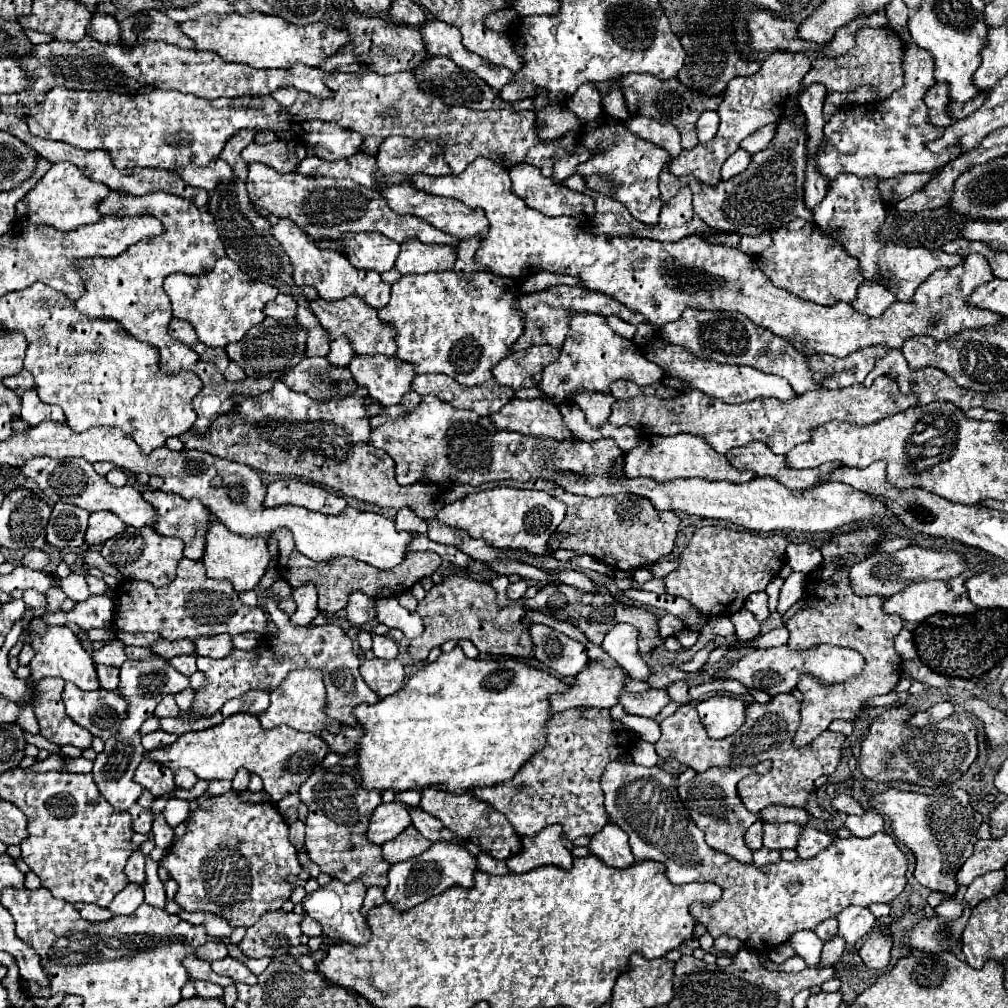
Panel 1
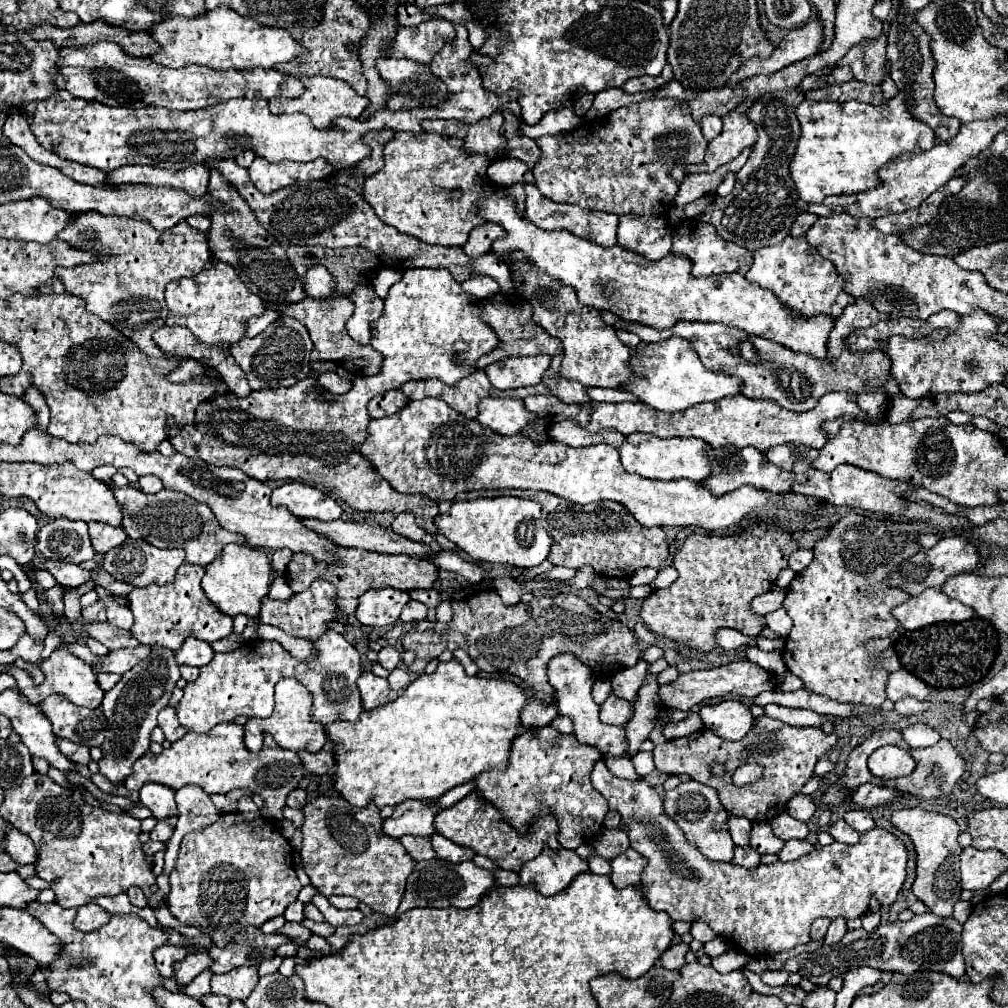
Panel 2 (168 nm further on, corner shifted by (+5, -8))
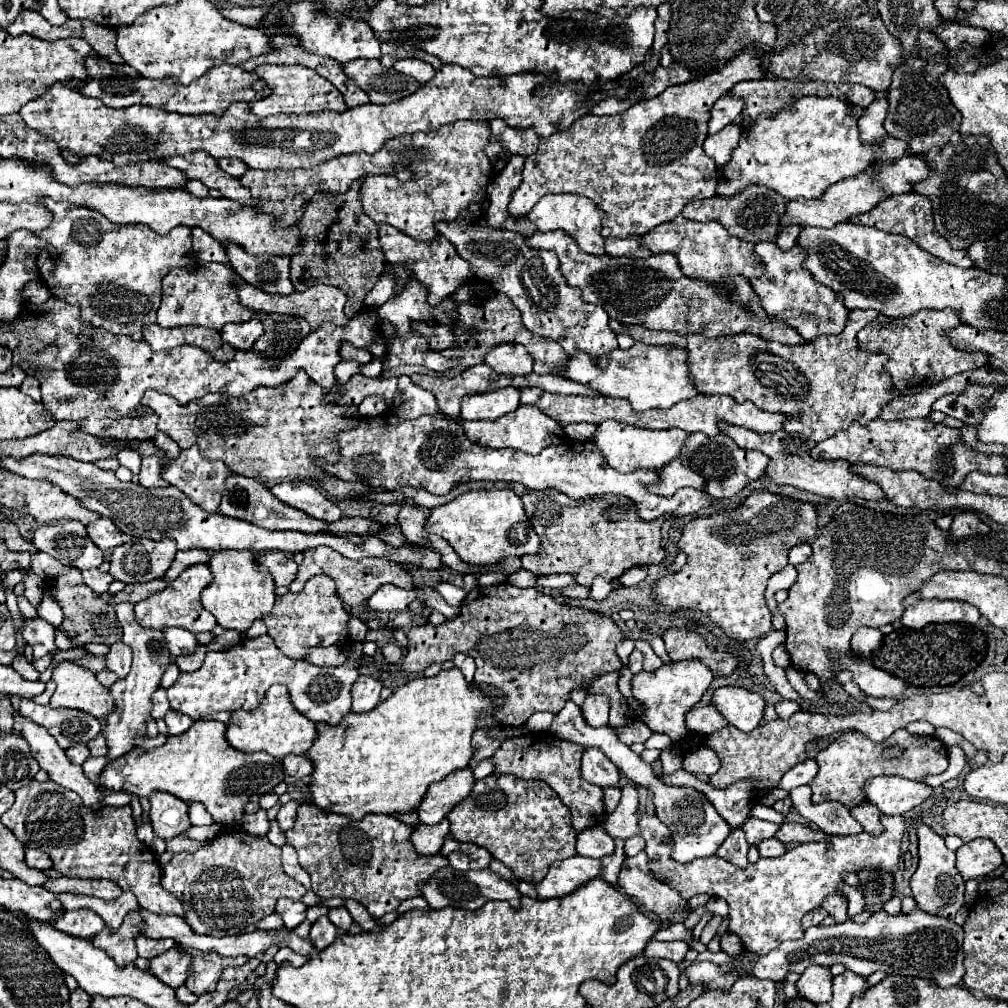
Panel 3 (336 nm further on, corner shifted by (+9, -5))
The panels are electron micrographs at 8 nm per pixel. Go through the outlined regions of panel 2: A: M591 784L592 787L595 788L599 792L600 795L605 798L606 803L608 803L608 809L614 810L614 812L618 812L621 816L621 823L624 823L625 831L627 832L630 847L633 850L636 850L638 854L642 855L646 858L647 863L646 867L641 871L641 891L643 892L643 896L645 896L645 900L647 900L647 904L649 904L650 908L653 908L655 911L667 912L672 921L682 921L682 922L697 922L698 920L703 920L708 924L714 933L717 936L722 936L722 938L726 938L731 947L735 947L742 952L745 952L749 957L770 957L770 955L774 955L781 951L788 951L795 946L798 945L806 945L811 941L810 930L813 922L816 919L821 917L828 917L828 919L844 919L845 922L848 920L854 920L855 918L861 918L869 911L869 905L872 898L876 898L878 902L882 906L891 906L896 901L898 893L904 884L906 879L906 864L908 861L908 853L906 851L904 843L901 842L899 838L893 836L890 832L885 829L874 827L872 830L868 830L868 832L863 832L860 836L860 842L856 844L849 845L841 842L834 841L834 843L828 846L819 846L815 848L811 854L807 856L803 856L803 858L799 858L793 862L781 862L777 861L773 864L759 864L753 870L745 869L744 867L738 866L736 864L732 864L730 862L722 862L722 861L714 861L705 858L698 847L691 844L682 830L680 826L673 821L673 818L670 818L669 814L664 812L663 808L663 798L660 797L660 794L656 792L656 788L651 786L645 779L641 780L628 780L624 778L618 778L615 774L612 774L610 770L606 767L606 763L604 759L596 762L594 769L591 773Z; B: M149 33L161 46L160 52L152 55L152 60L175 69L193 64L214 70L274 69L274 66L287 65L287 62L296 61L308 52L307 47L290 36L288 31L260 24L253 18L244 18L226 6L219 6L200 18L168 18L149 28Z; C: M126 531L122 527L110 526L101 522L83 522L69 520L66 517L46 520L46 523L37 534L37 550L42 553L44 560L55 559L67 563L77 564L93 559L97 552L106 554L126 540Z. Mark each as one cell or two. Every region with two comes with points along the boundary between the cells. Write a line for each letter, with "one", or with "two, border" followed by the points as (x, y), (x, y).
A: one
B: one
C: two, border (87, 523), (90, 545), (95, 552)

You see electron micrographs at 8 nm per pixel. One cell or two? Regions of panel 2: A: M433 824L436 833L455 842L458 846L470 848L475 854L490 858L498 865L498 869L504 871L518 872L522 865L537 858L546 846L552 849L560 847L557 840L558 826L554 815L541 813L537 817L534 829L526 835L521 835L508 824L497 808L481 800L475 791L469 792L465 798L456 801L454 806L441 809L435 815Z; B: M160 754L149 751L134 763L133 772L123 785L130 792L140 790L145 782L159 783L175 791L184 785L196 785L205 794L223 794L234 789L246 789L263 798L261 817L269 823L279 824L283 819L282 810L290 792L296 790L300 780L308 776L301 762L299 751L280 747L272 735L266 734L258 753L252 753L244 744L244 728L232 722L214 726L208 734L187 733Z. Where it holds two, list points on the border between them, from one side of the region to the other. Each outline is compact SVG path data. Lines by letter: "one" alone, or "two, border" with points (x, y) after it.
A: one
B: one

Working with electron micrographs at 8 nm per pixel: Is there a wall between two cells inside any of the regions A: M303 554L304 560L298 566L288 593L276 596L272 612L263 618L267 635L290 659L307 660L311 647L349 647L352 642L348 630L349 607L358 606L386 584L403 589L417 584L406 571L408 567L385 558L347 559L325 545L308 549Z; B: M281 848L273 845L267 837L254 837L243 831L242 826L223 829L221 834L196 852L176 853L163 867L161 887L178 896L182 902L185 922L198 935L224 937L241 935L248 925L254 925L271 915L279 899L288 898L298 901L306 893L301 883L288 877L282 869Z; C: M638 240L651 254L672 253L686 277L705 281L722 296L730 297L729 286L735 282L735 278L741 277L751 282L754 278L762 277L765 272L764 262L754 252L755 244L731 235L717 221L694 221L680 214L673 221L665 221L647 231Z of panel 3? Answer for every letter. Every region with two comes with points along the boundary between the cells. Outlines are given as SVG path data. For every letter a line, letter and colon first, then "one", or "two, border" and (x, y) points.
A: two, border (289, 591), (298, 591), (314, 574), (326, 574), (332, 580), (337, 596), (348, 607)
B: one
C: one

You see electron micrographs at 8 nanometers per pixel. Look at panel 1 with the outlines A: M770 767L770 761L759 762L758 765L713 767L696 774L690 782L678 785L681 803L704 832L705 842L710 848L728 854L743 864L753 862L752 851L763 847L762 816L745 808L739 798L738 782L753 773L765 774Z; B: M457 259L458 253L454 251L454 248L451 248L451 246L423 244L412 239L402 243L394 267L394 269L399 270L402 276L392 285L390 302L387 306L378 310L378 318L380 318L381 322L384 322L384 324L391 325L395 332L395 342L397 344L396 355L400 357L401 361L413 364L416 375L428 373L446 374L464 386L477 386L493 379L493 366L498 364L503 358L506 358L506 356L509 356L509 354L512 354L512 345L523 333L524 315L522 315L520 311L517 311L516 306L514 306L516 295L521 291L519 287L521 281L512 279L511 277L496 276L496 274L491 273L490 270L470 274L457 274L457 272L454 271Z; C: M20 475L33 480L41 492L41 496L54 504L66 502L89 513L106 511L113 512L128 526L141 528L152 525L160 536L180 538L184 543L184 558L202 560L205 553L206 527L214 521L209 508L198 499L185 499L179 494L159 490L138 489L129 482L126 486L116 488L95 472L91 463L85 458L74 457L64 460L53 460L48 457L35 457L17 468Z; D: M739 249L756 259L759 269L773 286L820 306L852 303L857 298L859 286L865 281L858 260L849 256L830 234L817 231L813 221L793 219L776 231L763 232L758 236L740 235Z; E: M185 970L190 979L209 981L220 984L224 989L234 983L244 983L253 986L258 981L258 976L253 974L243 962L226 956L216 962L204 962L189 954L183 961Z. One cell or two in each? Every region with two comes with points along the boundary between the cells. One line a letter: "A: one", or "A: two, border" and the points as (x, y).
A: two, border (761, 821), (756, 821), (743, 834), (743, 841), (751, 851)
B: two, border (453, 269), (427, 271), (402, 275)
C: two, border (141, 490), (139, 492), (140, 495), (155, 512), (152, 517), (152, 524)
D: two, border (774, 231), (771, 234), (769, 245), (754, 257)
E: two, border (210, 963), (210, 967), (214, 972), (228, 976), (234, 982)

